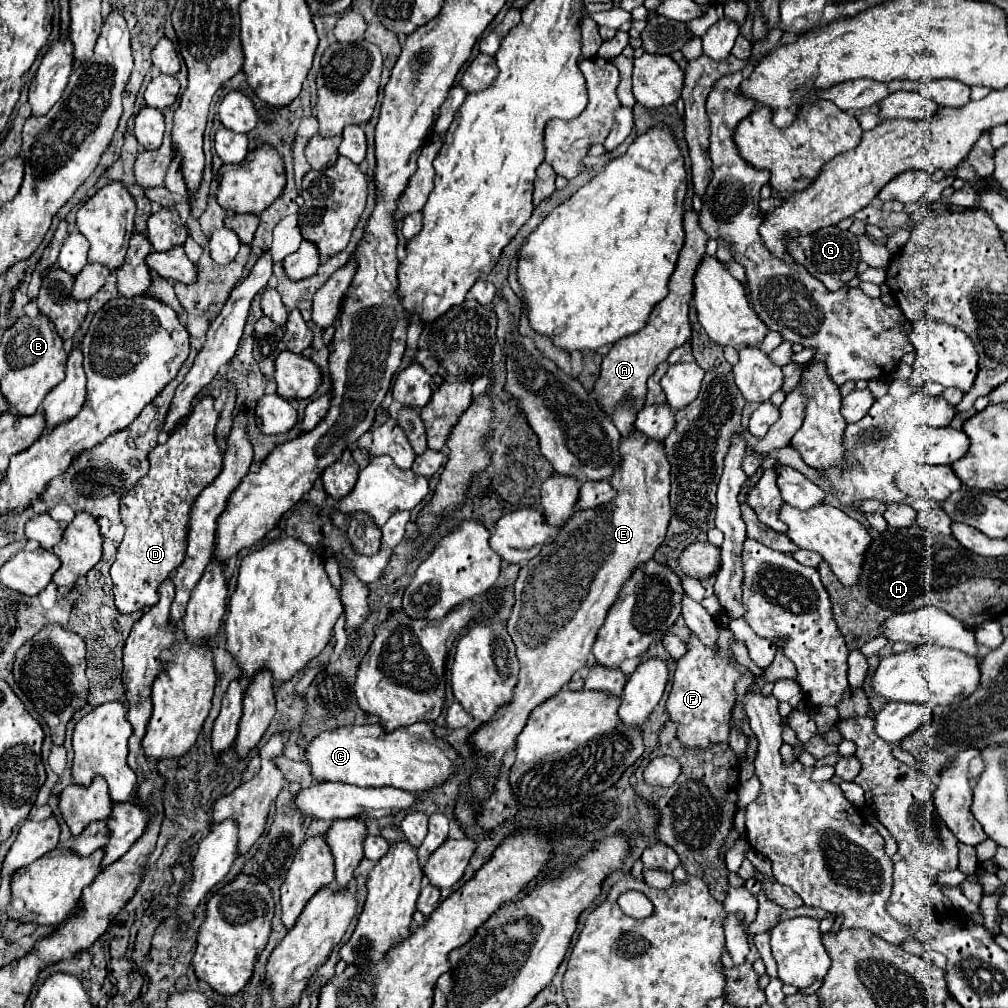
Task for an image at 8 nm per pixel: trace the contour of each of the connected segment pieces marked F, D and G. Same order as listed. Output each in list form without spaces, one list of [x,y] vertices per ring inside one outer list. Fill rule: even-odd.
[[[719,628],[721,634],[721,658],[713,650],[705,650],[697,638],[691,636],[687,644],[687,654],[677,660],[675,680],[671,694],[667,698],[667,712],[671,720],[679,722],[677,734],[687,746],[711,746],[715,742],[727,742],[729,736],[729,714],[735,704],[733,686],[737,682],[737,670],[725,662],[729,650],[729,640],[733,638],[731,630]]]
[[[205,396],[203,400],[199,400],[193,412],[189,414],[187,422],[179,426],[165,444],[159,444],[149,454],[151,470],[141,480],[137,480],[137,484],[119,502],[125,536],[117,546],[117,558],[111,566],[111,578],[113,578],[115,608],[121,614],[133,614],[137,610],[143,610],[145,606],[151,608],[159,600],[157,590],[161,582],[167,580],[173,574],[173,570],[181,564],[181,554],[185,554],[185,514],[189,514],[189,506],[193,506],[193,498],[197,498],[197,494],[219,476],[223,466],[223,452],[215,440],[217,420],[219,420],[219,412],[215,412],[213,408],[213,398]]]
[[[837,226],[821,228],[809,236],[793,238],[789,240],[787,246],[791,258],[807,268],[811,276],[821,280],[827,290],[835,292],[843,288],[851,278],[857,276],[857,264],[859,264],[859,246],[857,246],[857,236],[853,236],[849,230],[839,230]]]

